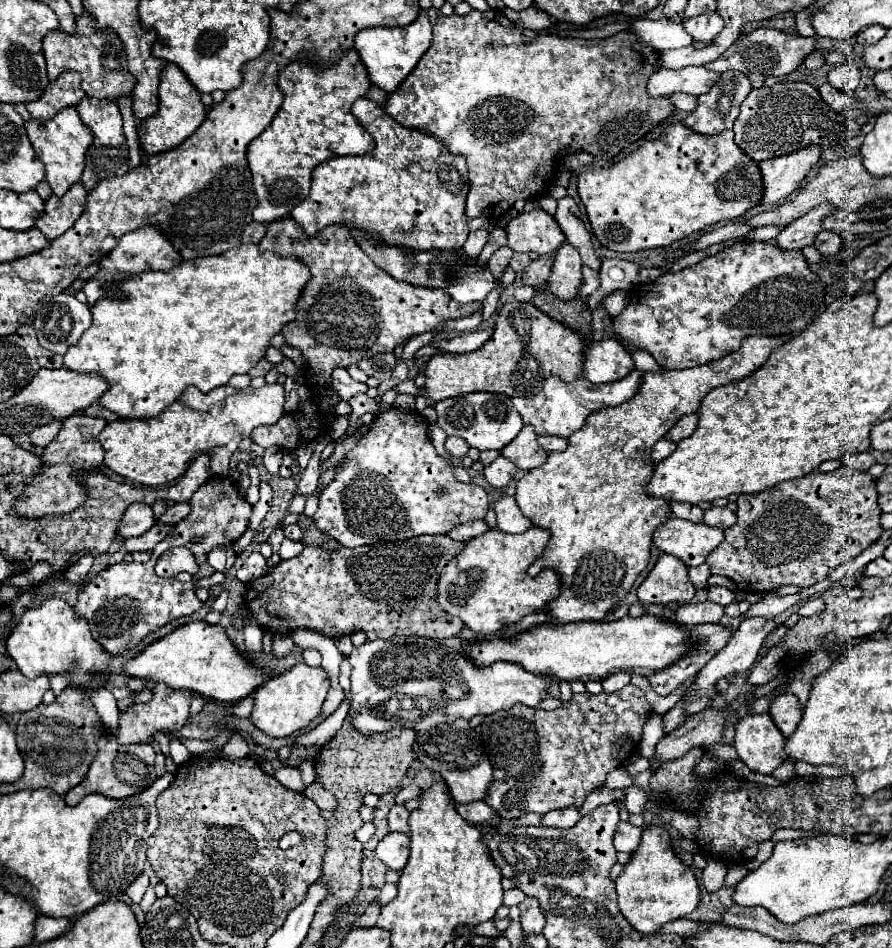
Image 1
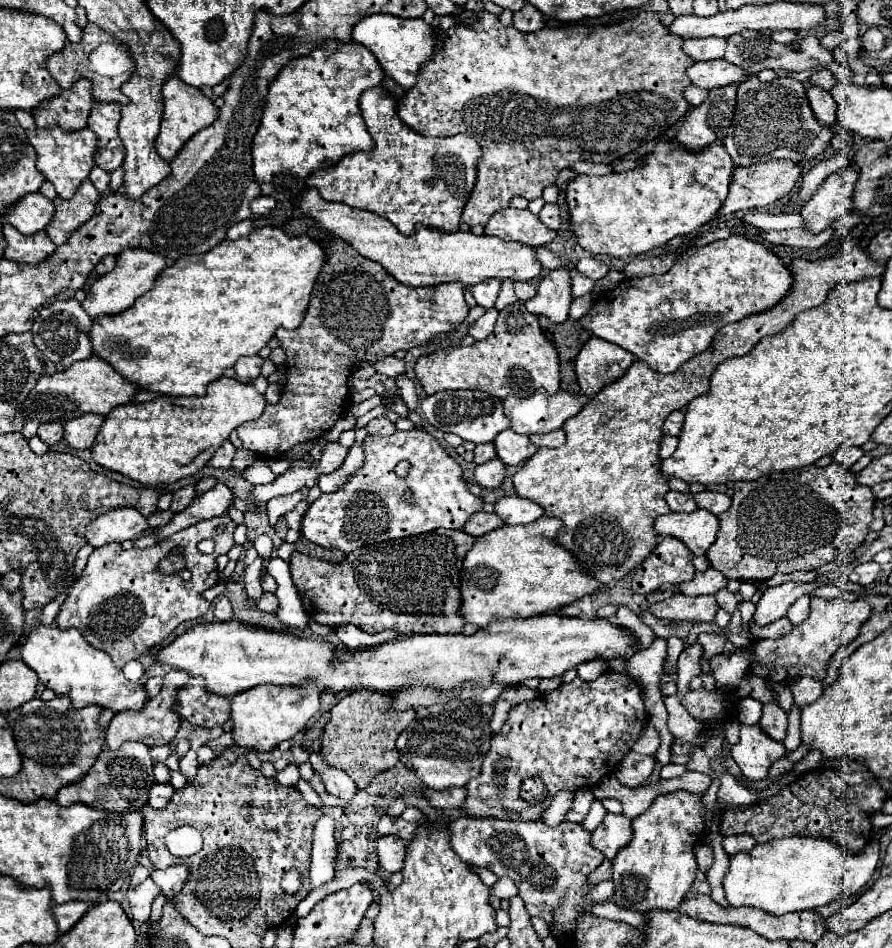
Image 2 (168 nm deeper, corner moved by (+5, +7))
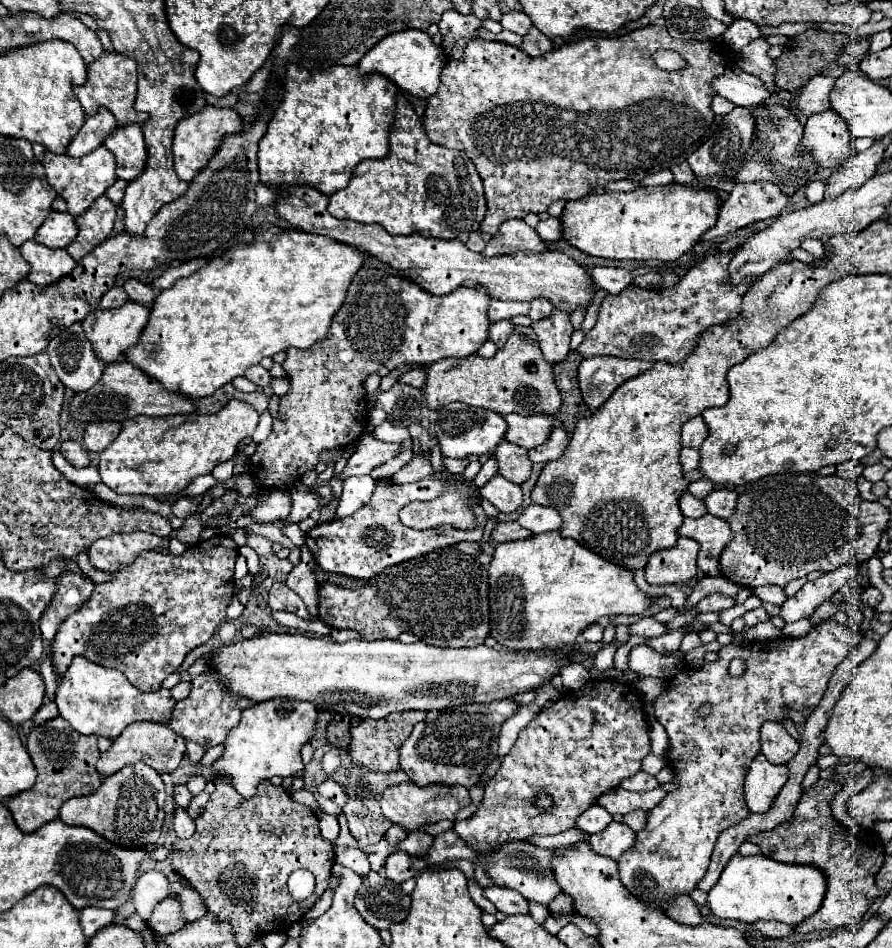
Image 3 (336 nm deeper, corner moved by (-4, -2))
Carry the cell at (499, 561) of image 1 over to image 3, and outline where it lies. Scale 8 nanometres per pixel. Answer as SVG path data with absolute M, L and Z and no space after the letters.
M558 531L532 535L532 539L516 543L496 545L496 553L490 563L490 615L492 619L498 619L500 609L500 645L512 651L562 649L564 645L574 643L574 639L600 617L642 615L650 603L652 597L636 587L630 569L592 553L574 539L564 539Z

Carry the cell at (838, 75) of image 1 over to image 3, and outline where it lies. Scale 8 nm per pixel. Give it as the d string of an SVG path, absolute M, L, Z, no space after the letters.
M818 75L818 77L812 77L808 81L808 85L802 89L802 95L798 97L798 105L796 109L800 111L800 115L814 115L814 113L822 113L826 109L830 109L830 103L828 103L828 95L834 87L834 81L832 77L824 77L824 75Z

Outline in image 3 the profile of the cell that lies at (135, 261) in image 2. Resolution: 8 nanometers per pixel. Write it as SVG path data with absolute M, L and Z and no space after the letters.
M128 301L118 309L106 309L106 311L96 309L96 311L92 311L92 315L88 315L88 319L84 319L82 329L84 329L86 339L90 341L94 353L96 353L96 359L104 361L106 365L120 361L118 357L122 357L140 339L140 333L148 323L148 315L150 315L150 311L144 305L134 303L134 301Z

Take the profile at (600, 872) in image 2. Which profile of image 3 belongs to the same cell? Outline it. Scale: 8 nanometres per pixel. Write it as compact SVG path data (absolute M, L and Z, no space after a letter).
M559 894L554 900L552 900L548 909L551 913L560 913L560 914L568 914L570 913L572 907L572 899L570 896Z

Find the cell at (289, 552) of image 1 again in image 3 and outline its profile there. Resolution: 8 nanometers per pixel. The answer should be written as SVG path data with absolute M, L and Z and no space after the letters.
M302 545L300 551L302 551L302 561L300 561L300 565L296 565L292 569L286 585L302 597L308 613L312 617L316 617L318 615L318 581L314 575L316 563L312 563L312 553L308 551L306 545Z

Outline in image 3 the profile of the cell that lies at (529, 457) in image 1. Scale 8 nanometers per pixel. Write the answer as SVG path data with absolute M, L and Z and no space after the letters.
M500 441L494 451L494 459L498 461L498 473L508 481L522 485L530 477L532 463L528 463L528 451L524 451L522 447Z

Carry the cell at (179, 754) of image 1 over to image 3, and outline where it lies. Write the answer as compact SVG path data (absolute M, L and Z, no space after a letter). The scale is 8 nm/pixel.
M186 741L186 757L190 759L190 763L198 763L202 759L202 755L204 755L204 749L198 743Z

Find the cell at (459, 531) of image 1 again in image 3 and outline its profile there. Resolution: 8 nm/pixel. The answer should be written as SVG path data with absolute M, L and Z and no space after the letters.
M518 521L510 523L498 523L492 531L492 543L506 543L506 541L518 541L532 537L532 531L524 529Z

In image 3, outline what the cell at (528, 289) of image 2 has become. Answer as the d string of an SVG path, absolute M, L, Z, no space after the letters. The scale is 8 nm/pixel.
M534 299L534 301L530 303L530 313L528 313L528 317L530 317L532 321L540 321L540 319L550 317L552 311L554 311L552 303L548 303L546 299Z

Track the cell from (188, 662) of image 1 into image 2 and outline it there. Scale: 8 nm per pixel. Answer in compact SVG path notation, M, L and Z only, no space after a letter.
M541 614L531 618L507 618L503 622L491 622L489 628L477 630L473 636L465 634L419 634L399 640L389 640L373 648L347 650L333 646L323 640L305 640L293 634L269 632L261 628L247 626L237 620L229 622L209 622L197 624L177 636L169 646L161 648L153 658L155 662L167 664L177 670L189 672L193 678L205 678L205 690L217 696L235 696L251 686L259 684L287 684L295 686L299 682L307 682L307 678L315 678L319 682L319 690L339 692L339 690L373 690L373 692L393 692L405 686L421 684L433 688L451 690L453 686L461 686L465 680L473 680L479 684L489 684L491 680L503 684L521 684L529 678L553 678L563 676L567 670L577 668L589 660L625 660L631 652L637 652L637 638L623 626L611 624L607 618L571 618L557 614Z

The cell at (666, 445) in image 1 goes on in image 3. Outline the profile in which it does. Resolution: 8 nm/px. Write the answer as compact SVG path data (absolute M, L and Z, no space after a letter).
M682 449L680 453L680 463L684 471L692 471L700 465L700 451L698 449Z

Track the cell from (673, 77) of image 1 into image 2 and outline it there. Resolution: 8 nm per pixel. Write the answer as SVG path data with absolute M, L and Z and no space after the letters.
M707 60L707 62L695 62L685 72L691 80L691 84L699 88L719 88L727 84L739 84L743 82L743 70L739 66L733 66L725 60Z

